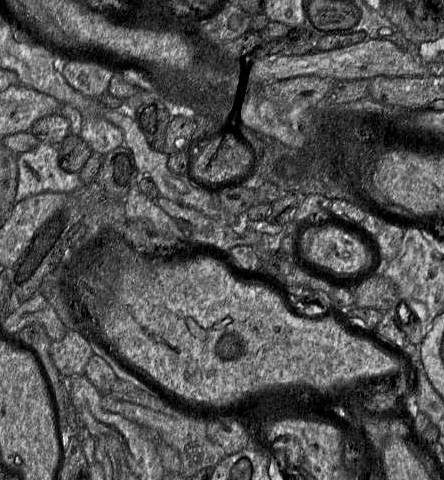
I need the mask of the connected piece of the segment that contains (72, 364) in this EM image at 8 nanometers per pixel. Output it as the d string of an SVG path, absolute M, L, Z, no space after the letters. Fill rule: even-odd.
M68 330L62 340L52 341L50 346L50 357L63 377L84 375L93 355L90 341L74 330Z

